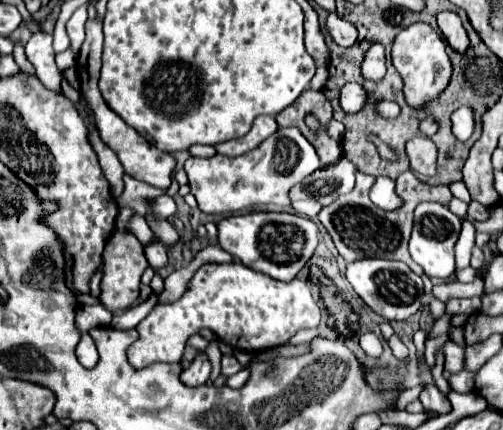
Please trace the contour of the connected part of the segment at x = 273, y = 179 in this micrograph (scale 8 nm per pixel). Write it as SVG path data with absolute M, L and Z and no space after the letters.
M298 127L278 129L272 137L264 139L256 149L240 157L214 155L210 159L190 157L184 163L188 173L190 193L196 197L198 207L204 213L234 213L250 205L288 205L288 191L292 185L300 183L306 175L320 169L320 159L316 149L300 133Z

